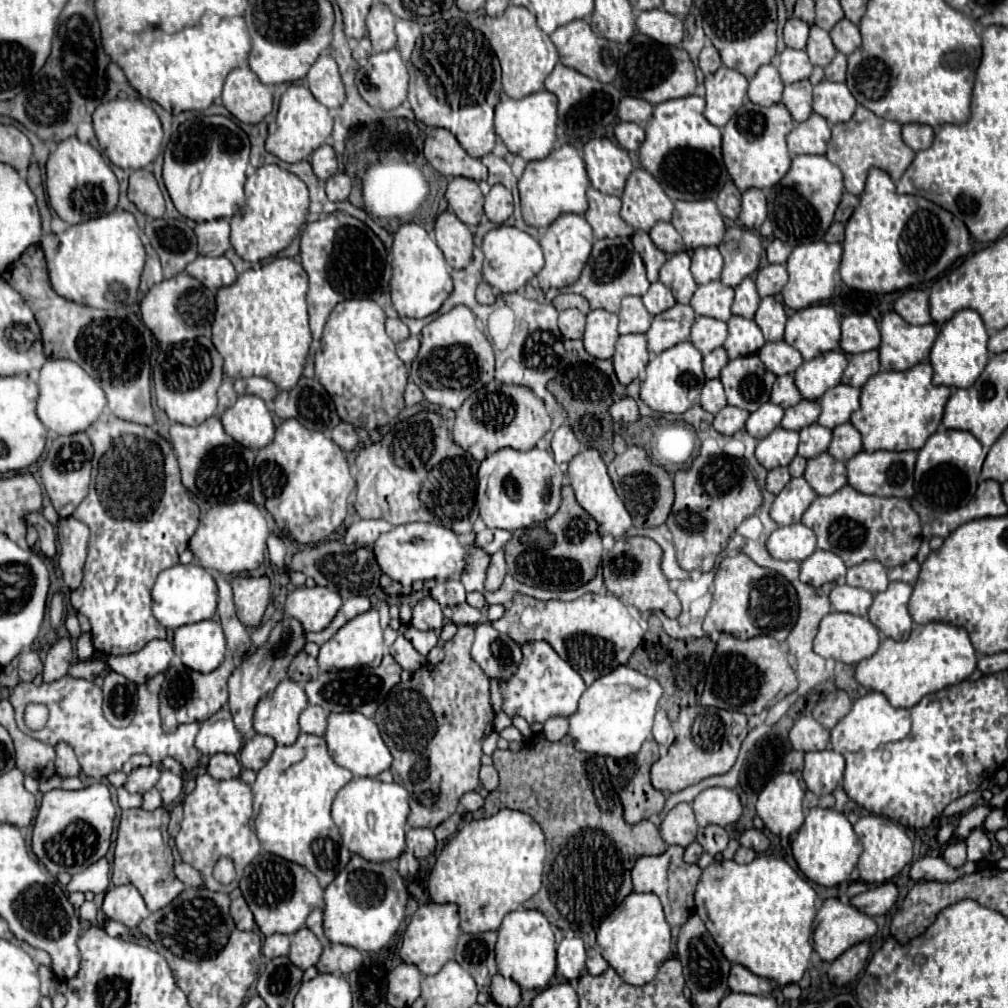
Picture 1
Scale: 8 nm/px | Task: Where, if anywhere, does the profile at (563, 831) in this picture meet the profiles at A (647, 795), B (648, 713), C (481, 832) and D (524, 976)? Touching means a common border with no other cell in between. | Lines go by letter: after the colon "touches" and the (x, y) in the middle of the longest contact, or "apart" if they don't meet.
A: touches (619, 798)
B: touches (583, 751)
C: touches (544, 840)
D: touches (539, 912)

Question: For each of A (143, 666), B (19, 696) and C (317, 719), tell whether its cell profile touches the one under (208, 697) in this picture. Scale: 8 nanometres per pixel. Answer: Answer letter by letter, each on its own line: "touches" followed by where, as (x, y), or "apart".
A: touches (168, 666)
B: touches (179, 725)
C: apart

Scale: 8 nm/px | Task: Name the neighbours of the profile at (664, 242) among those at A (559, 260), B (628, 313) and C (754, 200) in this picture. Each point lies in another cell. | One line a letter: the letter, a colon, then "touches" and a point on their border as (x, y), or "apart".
A: apart
B: apart
C: apart

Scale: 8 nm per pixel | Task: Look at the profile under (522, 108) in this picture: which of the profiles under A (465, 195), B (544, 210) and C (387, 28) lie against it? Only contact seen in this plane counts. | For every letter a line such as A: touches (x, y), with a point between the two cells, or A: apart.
A: apart
B: touches (540, 158)
C: apart

